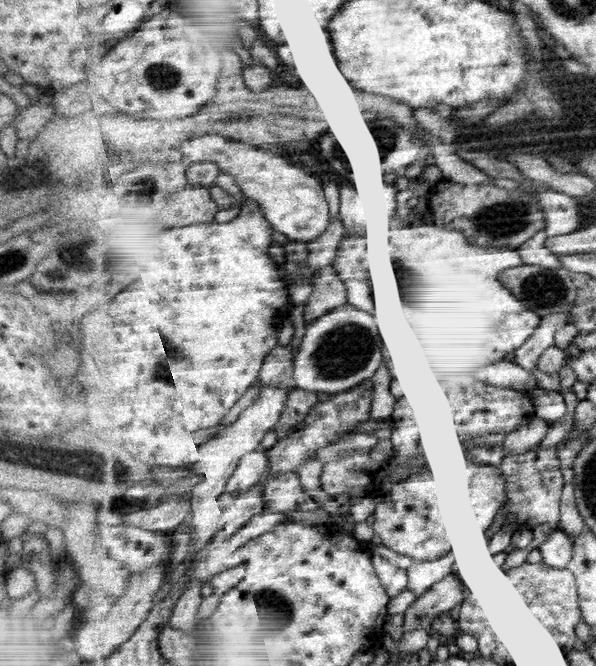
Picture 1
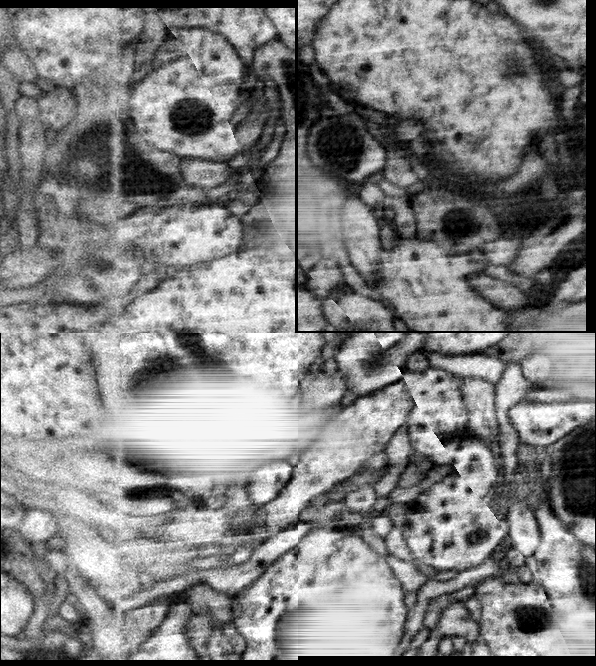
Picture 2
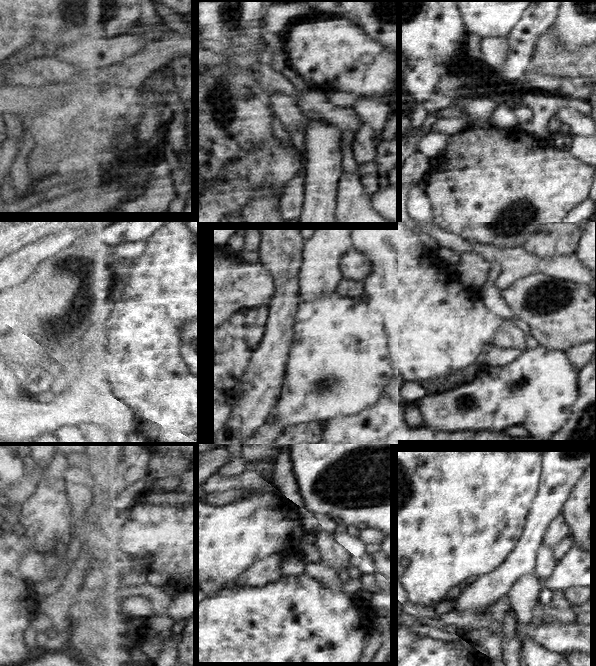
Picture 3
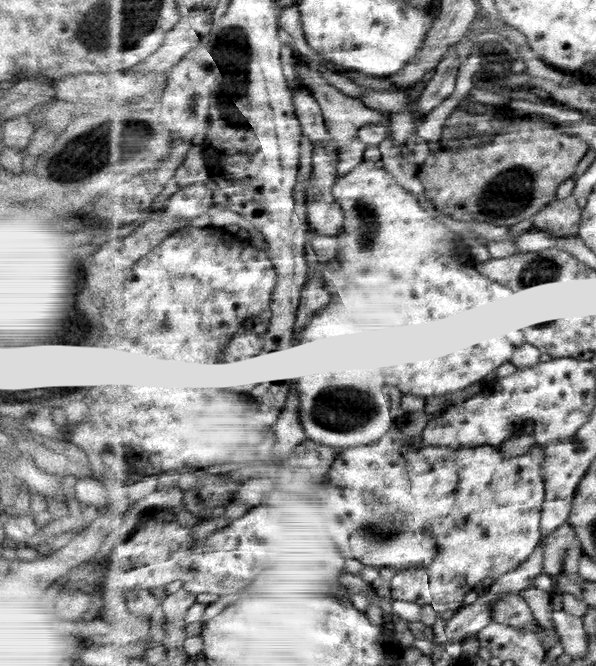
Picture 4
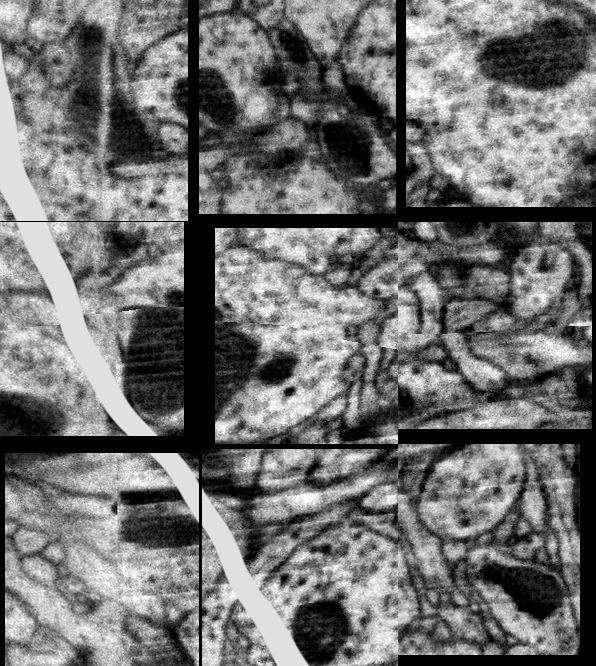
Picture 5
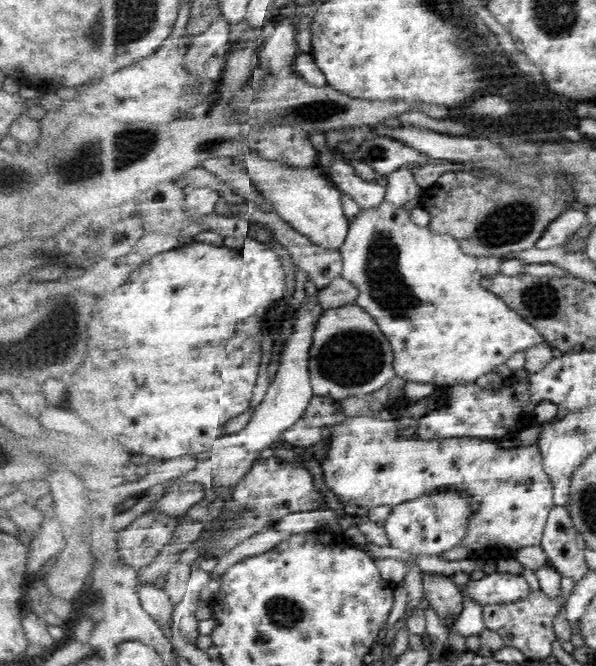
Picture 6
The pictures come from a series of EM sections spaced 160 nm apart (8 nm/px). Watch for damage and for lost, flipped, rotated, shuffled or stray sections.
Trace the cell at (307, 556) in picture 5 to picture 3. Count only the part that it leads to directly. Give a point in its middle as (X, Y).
(291, 645)

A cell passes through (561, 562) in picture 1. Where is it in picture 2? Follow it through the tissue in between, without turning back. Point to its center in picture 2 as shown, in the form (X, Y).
(525, 531)

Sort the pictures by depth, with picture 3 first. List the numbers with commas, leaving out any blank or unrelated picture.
3, 4, 6, 1, 2, 5

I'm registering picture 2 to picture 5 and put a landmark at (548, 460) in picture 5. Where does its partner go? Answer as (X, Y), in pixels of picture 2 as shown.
(530, 453)

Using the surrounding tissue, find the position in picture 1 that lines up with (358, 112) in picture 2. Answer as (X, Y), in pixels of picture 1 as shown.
(389, 108)

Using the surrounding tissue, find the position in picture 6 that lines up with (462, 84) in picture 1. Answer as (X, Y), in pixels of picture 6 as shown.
(448, 96)

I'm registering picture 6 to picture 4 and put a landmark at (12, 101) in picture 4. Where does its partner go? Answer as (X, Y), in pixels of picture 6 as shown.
(6, 110)

